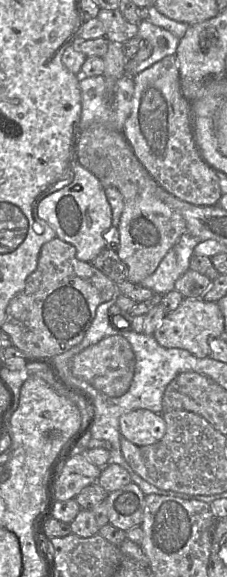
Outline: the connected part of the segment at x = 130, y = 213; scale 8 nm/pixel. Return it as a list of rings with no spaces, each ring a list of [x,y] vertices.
[[[92,124],[79,133],[77,144],[77,161],[94,176],[108,176],[111,186],[117,188],[123,196],[124,208],[118,226],[120,244],[117,250],[119,258],[127,266],[127,280],[140,284],[145,278],[154,273],[164,256],[187,231],[184,218],[157,197],[157,181],[146,170],[135,155],[123,132],[111,130],[101,124]]]

